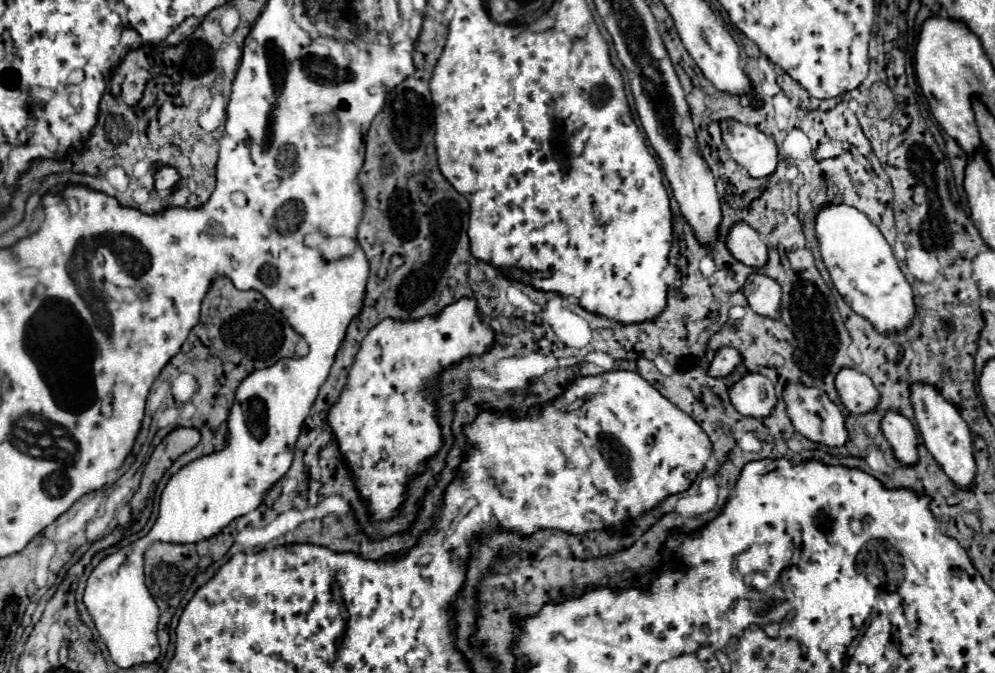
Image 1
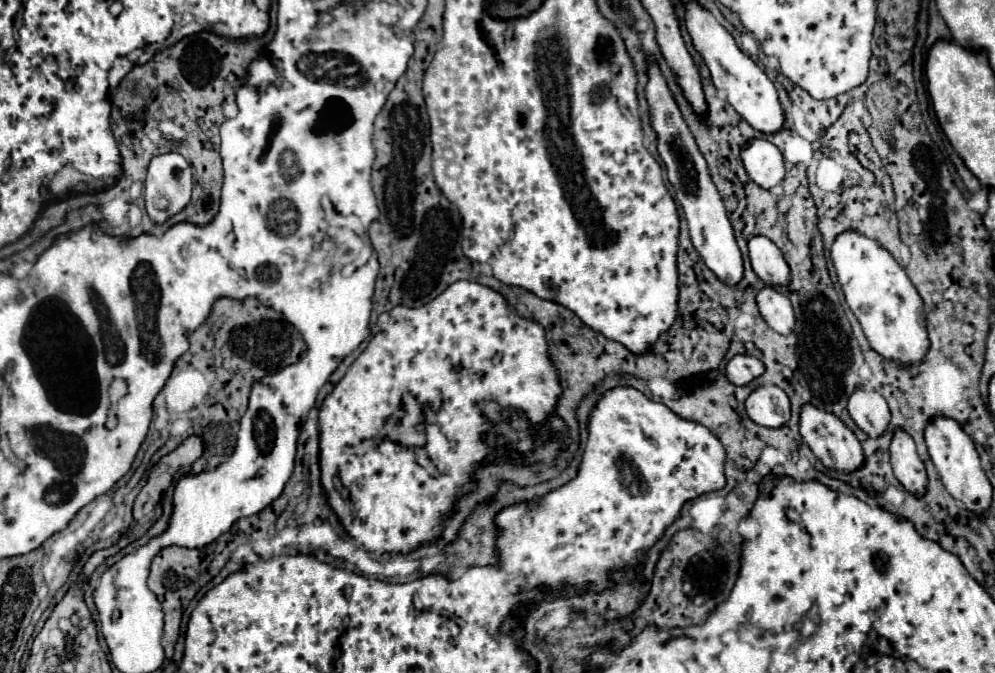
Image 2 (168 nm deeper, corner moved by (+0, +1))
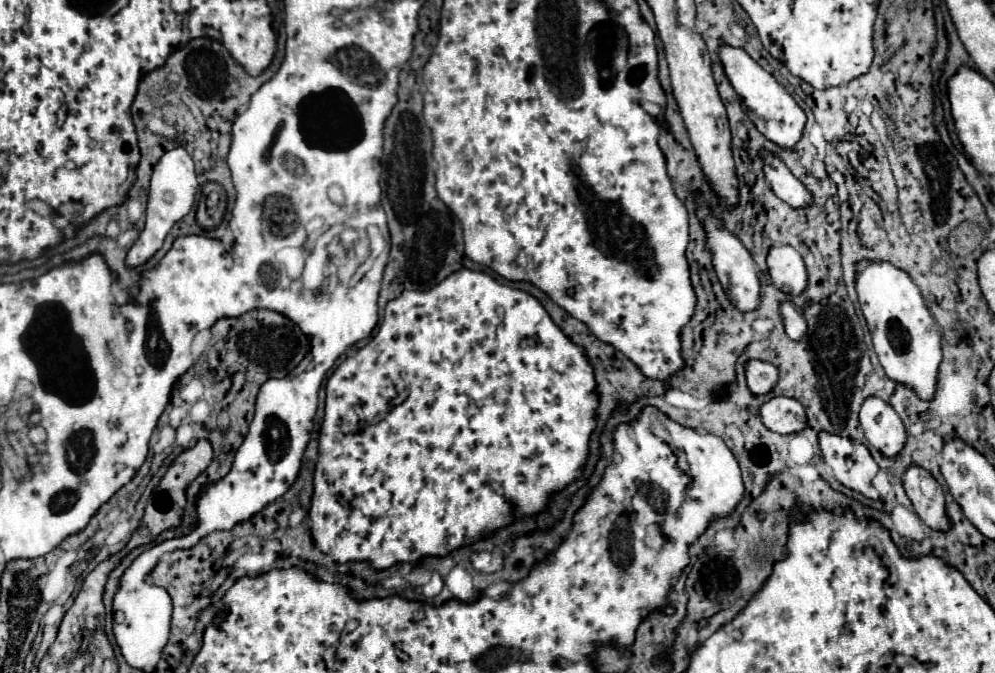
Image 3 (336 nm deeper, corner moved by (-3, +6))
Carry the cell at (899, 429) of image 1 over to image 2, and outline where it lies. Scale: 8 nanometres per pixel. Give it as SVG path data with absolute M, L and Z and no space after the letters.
M904 430L894 432L890 444L890 462L894 468L894 476L904 486L904 490L916 494L918 498L926 494L928 478L926 478L924 462L918 458L914 440Z

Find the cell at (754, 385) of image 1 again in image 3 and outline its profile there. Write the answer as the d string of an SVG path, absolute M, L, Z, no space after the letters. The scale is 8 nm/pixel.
M773 397L761 405L759 413L765 427L781 435L797 433L807 425L803 405L791 397Z

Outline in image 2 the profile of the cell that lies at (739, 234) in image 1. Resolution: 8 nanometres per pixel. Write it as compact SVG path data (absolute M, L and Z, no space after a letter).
M754 236L748 242L748 250L750 250L752 268L762 282L766 282L768 286L788 284L788 278L790 278L788 262L784 260L784 254L772 240L764 236Z

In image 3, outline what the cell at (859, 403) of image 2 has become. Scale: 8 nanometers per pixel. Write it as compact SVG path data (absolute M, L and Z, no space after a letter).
M867 397L859 411L859 421L867 441L883 455L897 455L905 445L905 427L895 409L881 397Z

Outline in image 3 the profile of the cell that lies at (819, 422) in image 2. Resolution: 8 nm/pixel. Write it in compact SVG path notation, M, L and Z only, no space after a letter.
M819 431L819 447L825 463L833 469L835 479L845 487L877 499L879 493L871 487L871 479L879 471L869 449L851 437L841 437L829 431Z

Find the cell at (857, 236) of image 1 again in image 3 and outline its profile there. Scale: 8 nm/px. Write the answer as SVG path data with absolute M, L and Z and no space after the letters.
M861 261L863 269L857 273L855 289L867 327L873 337L875 353L889 379L905 383L923 399L931 399L935 393L937 367L941 363L941 333L935 319L929 313L919 287L913 279L889 261Z

